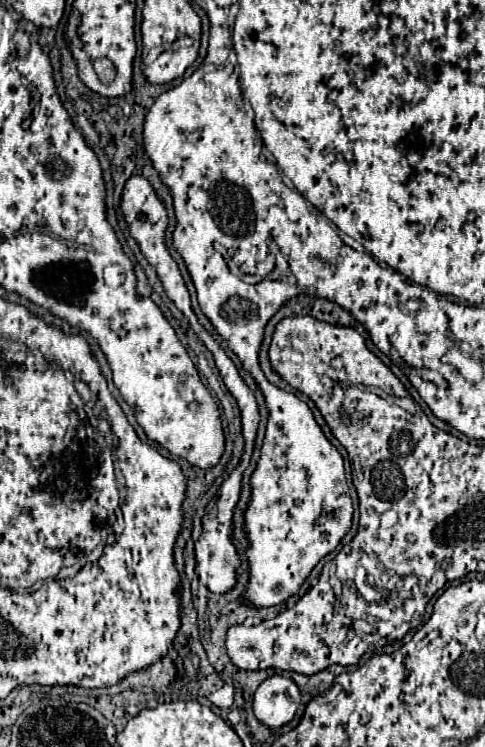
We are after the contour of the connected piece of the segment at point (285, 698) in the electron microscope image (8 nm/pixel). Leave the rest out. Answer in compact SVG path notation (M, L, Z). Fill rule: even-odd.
M274 674L254 694L254 716L268 728L288 724L300 706L300 690L292 678Z

